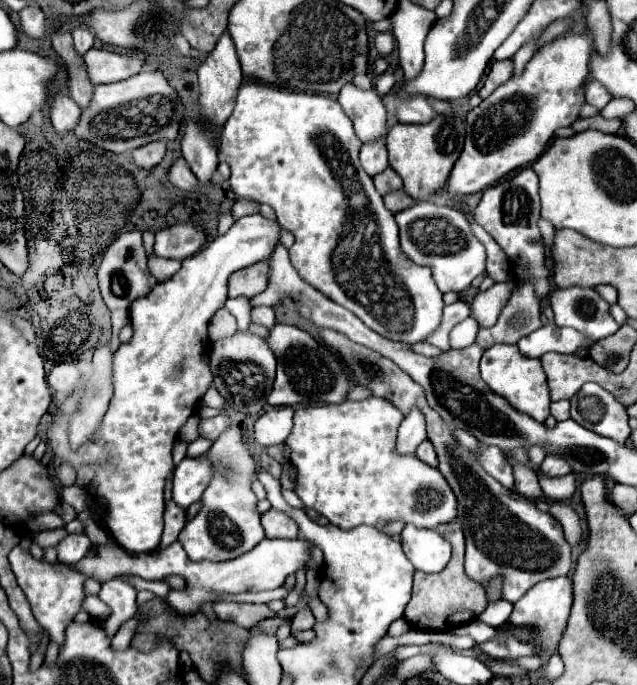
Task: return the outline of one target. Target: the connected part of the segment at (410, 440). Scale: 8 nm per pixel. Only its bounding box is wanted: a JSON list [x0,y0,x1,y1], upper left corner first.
[397,408,427,456]

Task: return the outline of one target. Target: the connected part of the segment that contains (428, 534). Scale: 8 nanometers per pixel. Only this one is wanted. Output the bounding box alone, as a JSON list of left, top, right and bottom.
[401,524,451,572]

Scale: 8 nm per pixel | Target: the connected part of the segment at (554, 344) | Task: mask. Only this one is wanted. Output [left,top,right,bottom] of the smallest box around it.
[517,324,593,358]

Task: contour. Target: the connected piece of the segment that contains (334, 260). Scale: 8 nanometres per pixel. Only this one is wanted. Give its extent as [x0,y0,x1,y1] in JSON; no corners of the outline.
[219,80,443,344]

